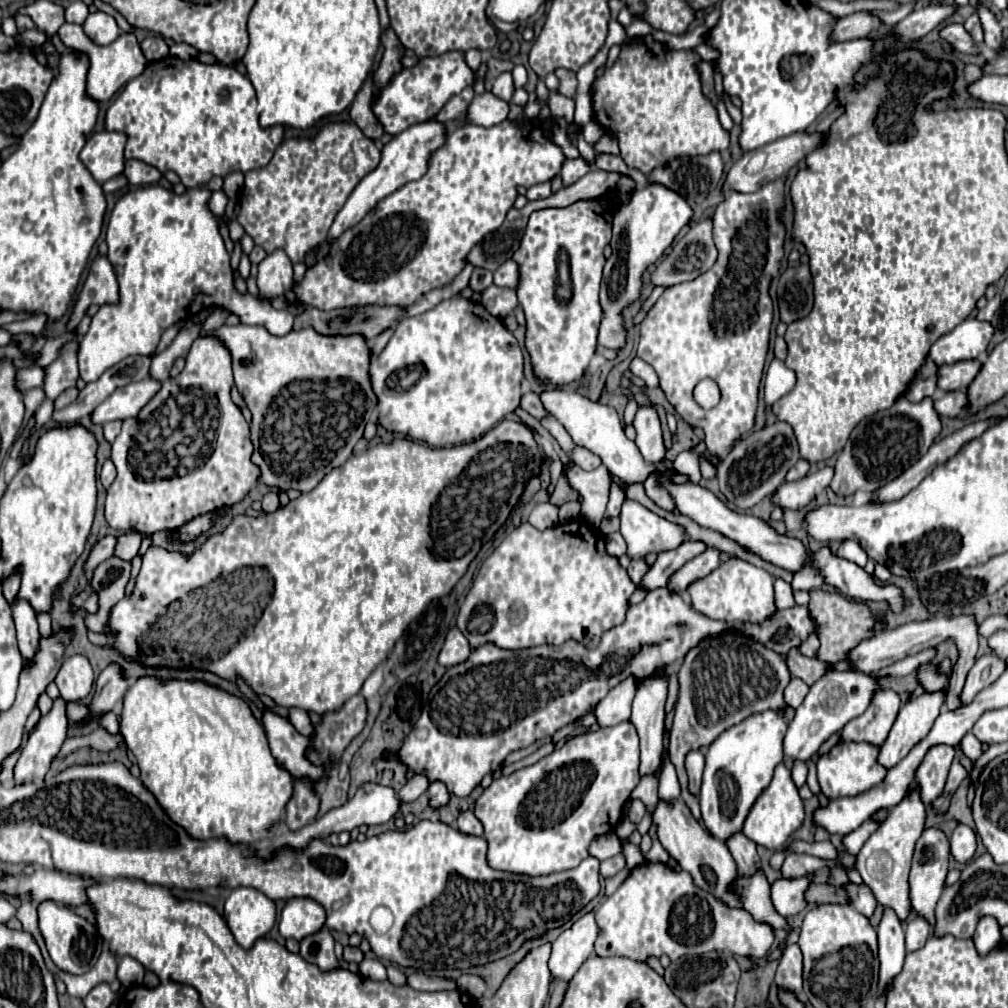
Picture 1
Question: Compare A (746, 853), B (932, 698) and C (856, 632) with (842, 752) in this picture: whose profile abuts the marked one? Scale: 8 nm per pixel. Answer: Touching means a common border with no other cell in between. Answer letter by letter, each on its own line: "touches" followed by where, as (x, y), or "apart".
A: apart
B: touches (878, 761)
C: apart

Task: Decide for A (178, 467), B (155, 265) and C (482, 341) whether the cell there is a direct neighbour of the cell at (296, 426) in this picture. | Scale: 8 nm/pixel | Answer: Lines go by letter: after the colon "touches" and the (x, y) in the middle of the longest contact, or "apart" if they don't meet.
A: touches (229, 353)
B: touches (266, 329)
C: touches (372, 385)

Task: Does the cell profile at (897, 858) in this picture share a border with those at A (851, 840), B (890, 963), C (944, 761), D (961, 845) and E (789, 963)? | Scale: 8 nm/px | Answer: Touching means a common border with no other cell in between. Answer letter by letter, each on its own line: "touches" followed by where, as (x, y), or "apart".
A: touches (865, 840)
B: touches (895, 913)
C: touches (920, 795)
D: apart
E: apart

